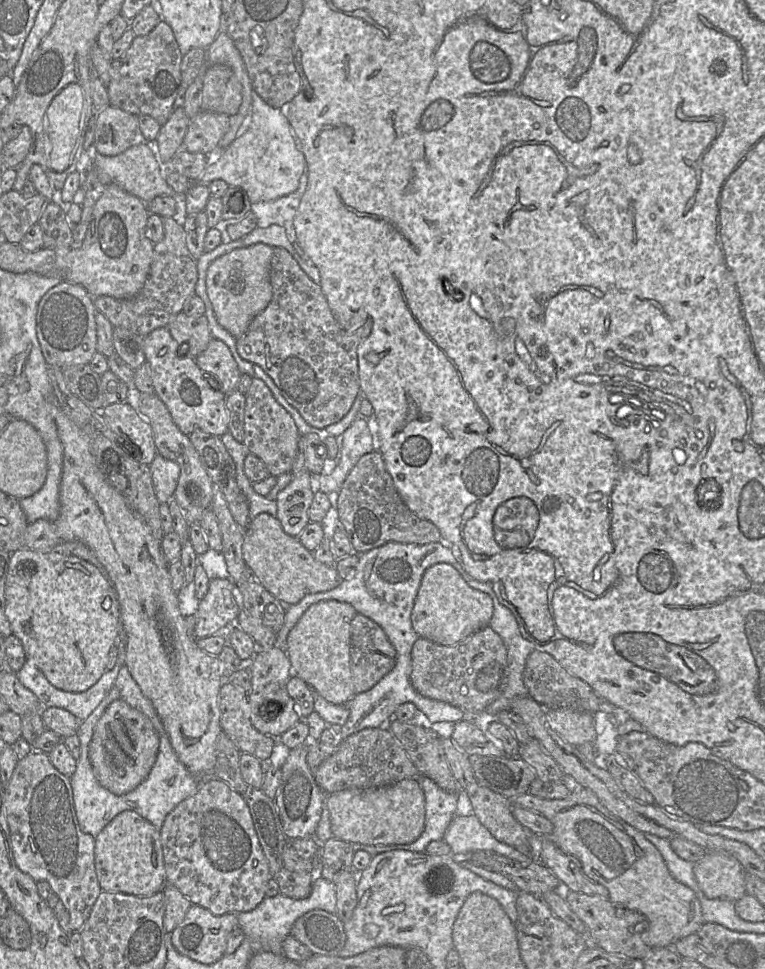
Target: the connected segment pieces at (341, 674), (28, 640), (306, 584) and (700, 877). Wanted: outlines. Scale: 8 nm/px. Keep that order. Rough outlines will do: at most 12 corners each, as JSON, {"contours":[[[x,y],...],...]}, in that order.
{"contours":[[[346,602],[314,603],[285,643],[293,673],[335,705],[356,694]],[[11,553],[5,615],[55,688],[88,690],[121,634],[111,582]],[[276,516],[244,532],[243,559],[284,605],[343,580]],[[707,852],[694,875],[710,899],[746,894],[746,872],[725,852]]]}

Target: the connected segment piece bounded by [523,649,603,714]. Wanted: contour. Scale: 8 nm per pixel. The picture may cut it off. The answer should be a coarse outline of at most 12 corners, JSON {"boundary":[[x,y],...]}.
{"boundary":[[534,649],[523,681],[544,709],[595,714],[603,701],[550,654]]}

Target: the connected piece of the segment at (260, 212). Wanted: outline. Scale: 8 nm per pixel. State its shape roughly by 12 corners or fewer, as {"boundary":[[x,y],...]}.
{"boundary":[[307,165],[298,189],[273,201],[251,204],[257,226],[285,228],[294,250],[310,257],[296,242],[294,221],[308,184]]}

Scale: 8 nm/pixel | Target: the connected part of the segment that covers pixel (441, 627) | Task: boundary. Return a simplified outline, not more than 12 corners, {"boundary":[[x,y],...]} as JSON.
{"boundary":[[451,564],[423,574],[411,622],[452,646],[488,626],[493,601]]}

